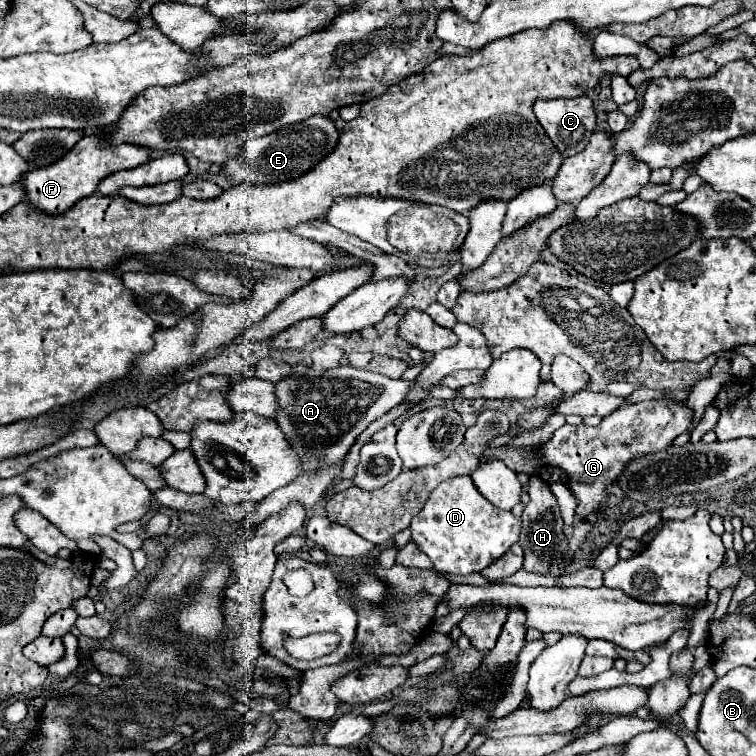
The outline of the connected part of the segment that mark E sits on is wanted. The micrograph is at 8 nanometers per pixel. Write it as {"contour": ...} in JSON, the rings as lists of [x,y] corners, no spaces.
{"contour":[[[314,115],[302,123],[284,127],[276,133],[270,133],[260,139],[246,141],[238,153],[238,157],[228,159],[222,165],[222,175],[236,185],[250,183],[250,185],[274,185],[282,181],[292,181],[302,175],[306,175],[310,169],[314,169],[324,157],[328,157],[336,143],[340,133],[336,131],[332,119]]]}

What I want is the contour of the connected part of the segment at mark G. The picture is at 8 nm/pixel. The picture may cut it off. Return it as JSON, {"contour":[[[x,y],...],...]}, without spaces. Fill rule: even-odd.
{"contour":[[[642,401],[634,405],[620,407],[614,411],[614,415],[608,415],[602,419],[598,427],[586,427],[586,425],[564,425],[560,427],[554,437],[542,445],[542,465],[560,467],[568,473],[570,483],[568,487],[578,499],[576,515],[580,519],[596,521],[600,519],[600,505],[608,497],[604,493],[604,487],[610,481],[616,481],[616,477],[624,471],[624,465],[640,455],[654,453],[666,449],[676,435],[686,433],[692,425],[694,411],[686,403],[674,403],[674,401]]]}

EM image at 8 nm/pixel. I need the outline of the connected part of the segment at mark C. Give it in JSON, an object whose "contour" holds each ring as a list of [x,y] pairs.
{"contour":[[[580,95],[574,99],[548,99],[548,101],[536,101],[534,103],[534,115],[544,127],[546,135],[552,139],[552,143],[558,147],[562,157],[572,157],[580,153],[586,143],[590,141],[592,131],[596,129],[596,113],[594,103],[590,97]]]}

